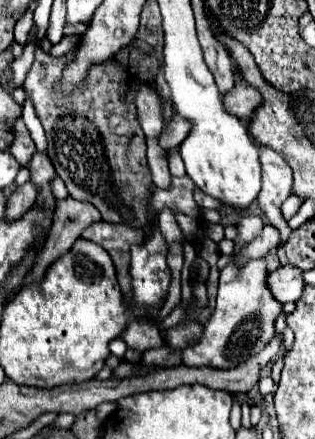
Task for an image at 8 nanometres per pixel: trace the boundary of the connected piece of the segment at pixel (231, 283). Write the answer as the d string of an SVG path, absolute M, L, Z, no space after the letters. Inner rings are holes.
M265 259L249 261L245 267L227 265L221 271L215 311L203 325L201 337L183 349L183 363L187 367L231 369L237 367L241 359L259 353L267 345L267 341L275 335L275 319L279 313L283 313L283 305L271 295L265 277Z

